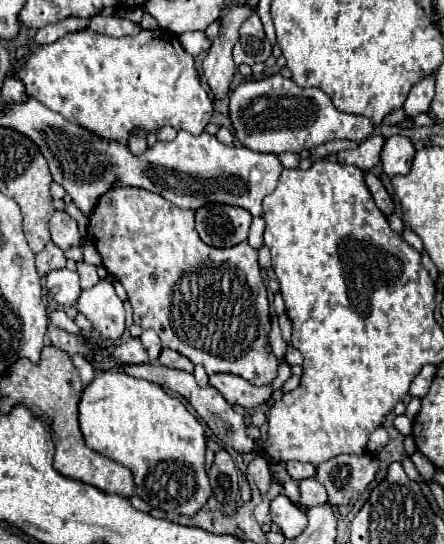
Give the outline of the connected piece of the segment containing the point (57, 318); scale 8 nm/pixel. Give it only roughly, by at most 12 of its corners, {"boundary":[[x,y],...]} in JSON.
{"boundary":[[52,309],[50,323],[68,333],[78,333],[78,325],[62,309]]}

